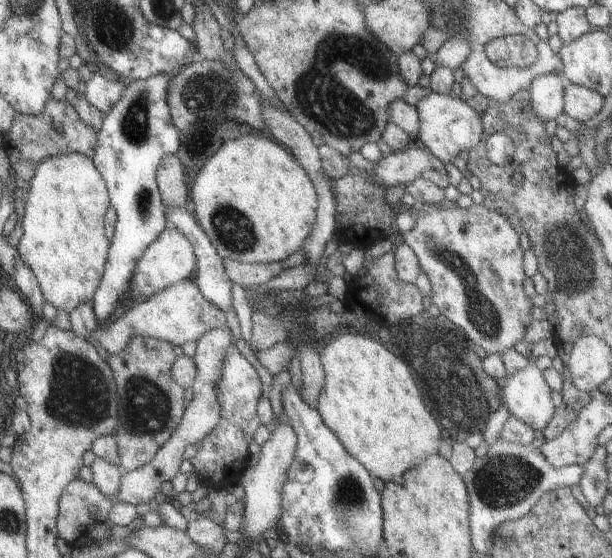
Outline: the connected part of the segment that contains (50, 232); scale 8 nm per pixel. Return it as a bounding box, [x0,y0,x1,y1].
[17,153,112,314]

